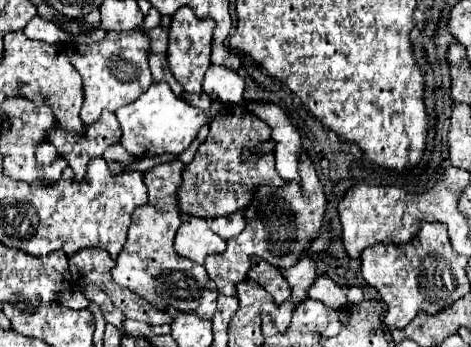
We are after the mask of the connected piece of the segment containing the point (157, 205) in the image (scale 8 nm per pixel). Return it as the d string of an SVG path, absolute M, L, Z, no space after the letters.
M173 160L159 166L153 166L143 174L145 186L149 188L149 204L147 208L137 208L131 218L131 230L127 242L117 258L115 268L111 270L113 280L119 286L125 286L151 302L153 306L177 308L183 312L195 312L201 318L211 318L215 312L215 300L219 296L215 282L207 276L201 264L189 262L173 250L173 238L179 228L179 206L177 206L177 190L181 186L181 174L187 164Z

